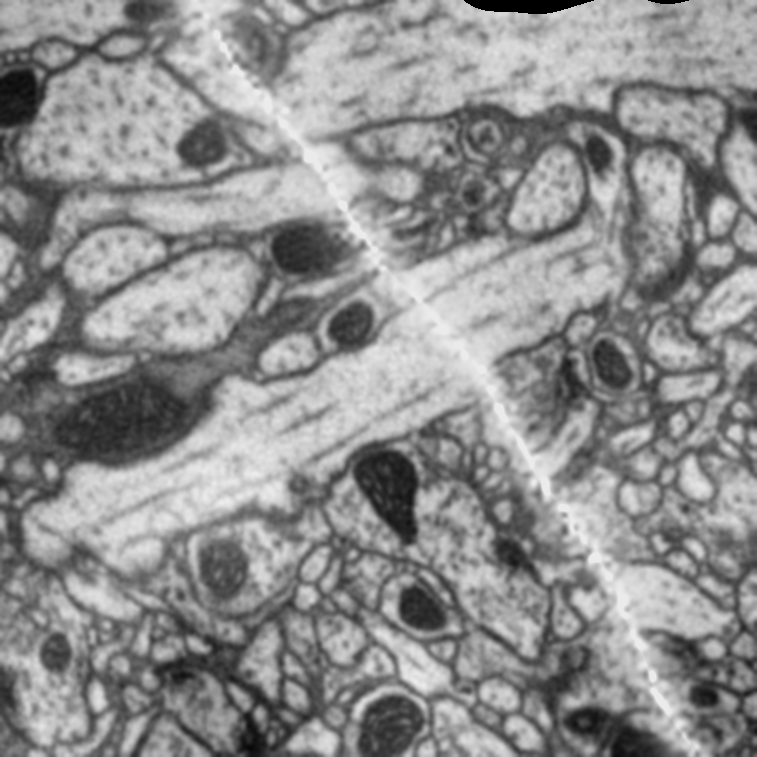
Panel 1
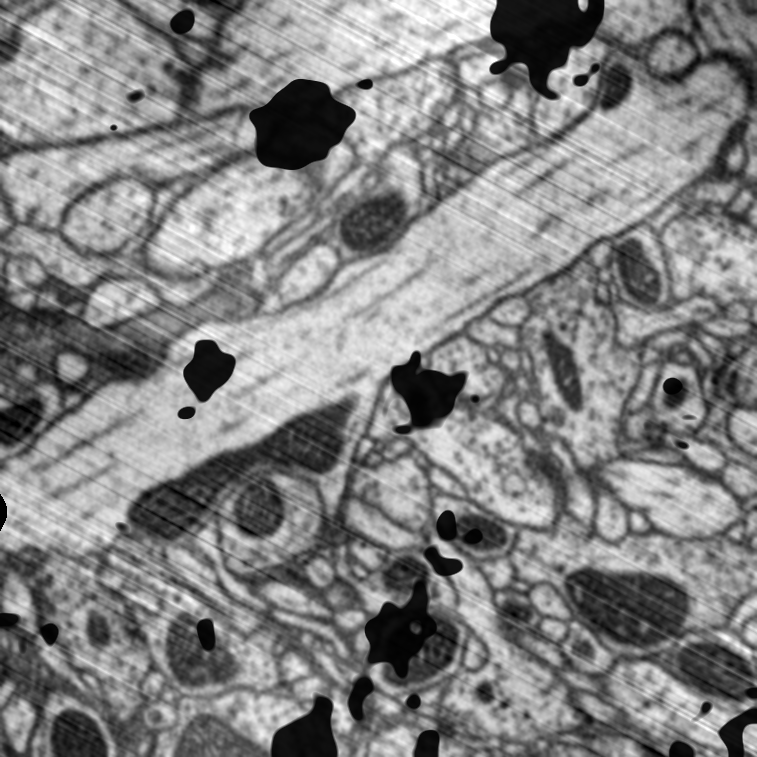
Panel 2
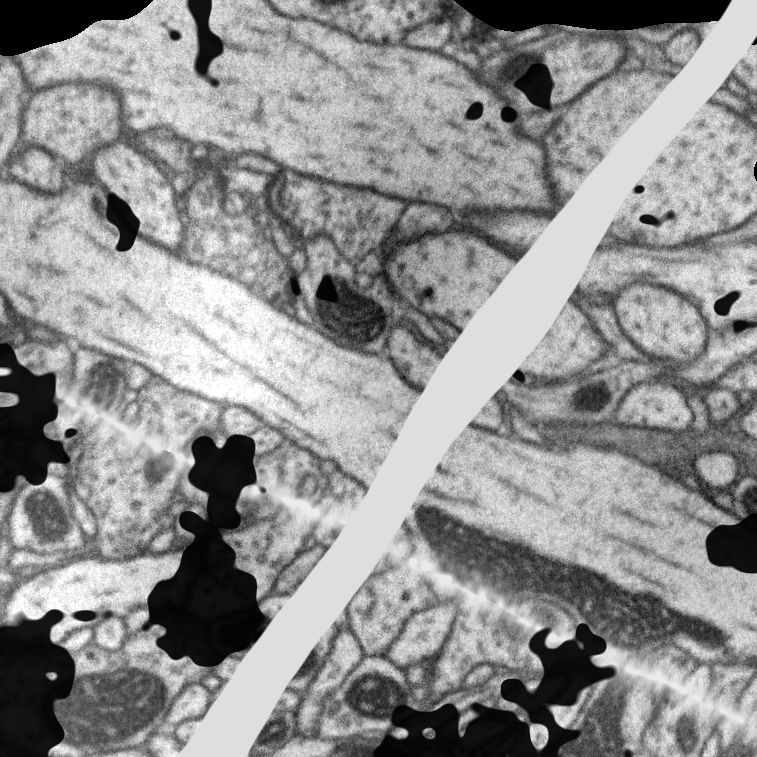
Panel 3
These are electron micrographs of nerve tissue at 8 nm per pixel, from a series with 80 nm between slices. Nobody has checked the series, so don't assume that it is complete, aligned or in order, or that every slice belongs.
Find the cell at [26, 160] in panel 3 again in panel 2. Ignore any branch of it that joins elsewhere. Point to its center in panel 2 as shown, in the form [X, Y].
[671, 54]

